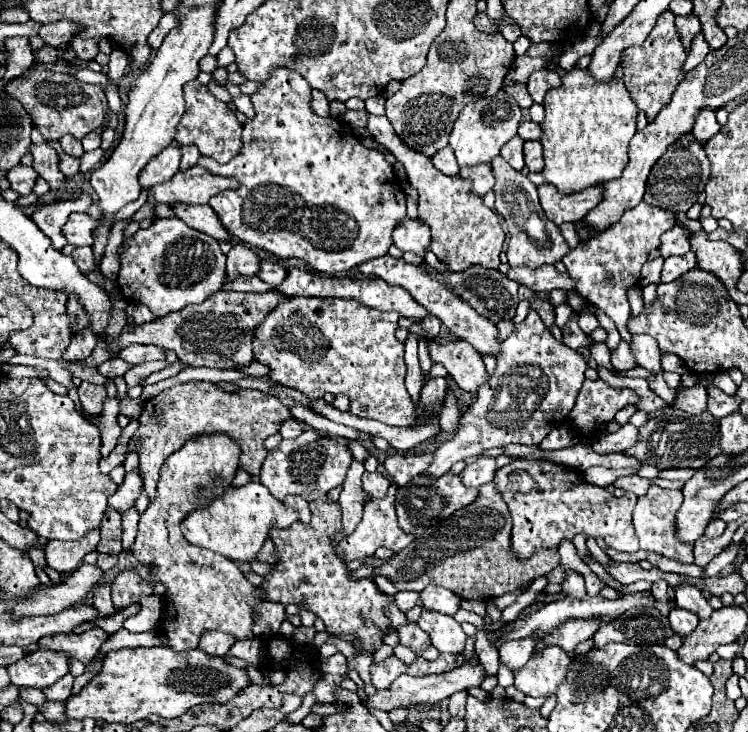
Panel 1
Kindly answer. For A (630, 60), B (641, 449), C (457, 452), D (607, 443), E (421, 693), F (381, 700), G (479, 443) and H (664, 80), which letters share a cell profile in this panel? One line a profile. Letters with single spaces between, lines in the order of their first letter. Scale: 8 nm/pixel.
A H
B
C G
D
E F

